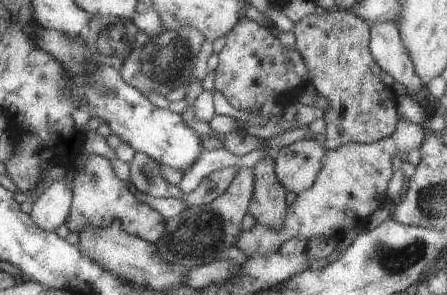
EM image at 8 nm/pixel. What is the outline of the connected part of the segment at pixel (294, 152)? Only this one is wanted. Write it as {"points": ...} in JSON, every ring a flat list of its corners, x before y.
{"points":[[314,139,281,147,273,158,277,180,296,195,310,189,324,164,325,154,326,148]]}

